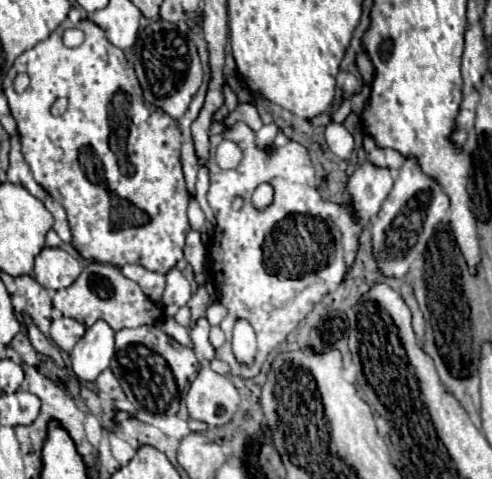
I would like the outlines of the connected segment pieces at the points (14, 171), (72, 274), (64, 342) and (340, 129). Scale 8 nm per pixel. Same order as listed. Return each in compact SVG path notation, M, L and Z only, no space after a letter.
M11 137L11 153L9 153L7 181L9 183L15 183L15 185L23 185L37 199L45 199L47 197L45 189L39 183L35 183L35 179L31 175L31 169L29 169L29 165L23 159L19 137Z
M43 247L35 257L35 279L47 289L69 287L81 271L81 263L59 247Z
M57 317L51 321L51 339L63 349L63 351L71 351L71 347L75 347L75 343L83 337L85 327L69 317Z
M331 121L331 123L325 127L325 139L327 139L329 149L331 149L337 157L349 159L349 155L351 155L351 151L353 151L353 137L351 137L351 133L349 133L343 125Z

